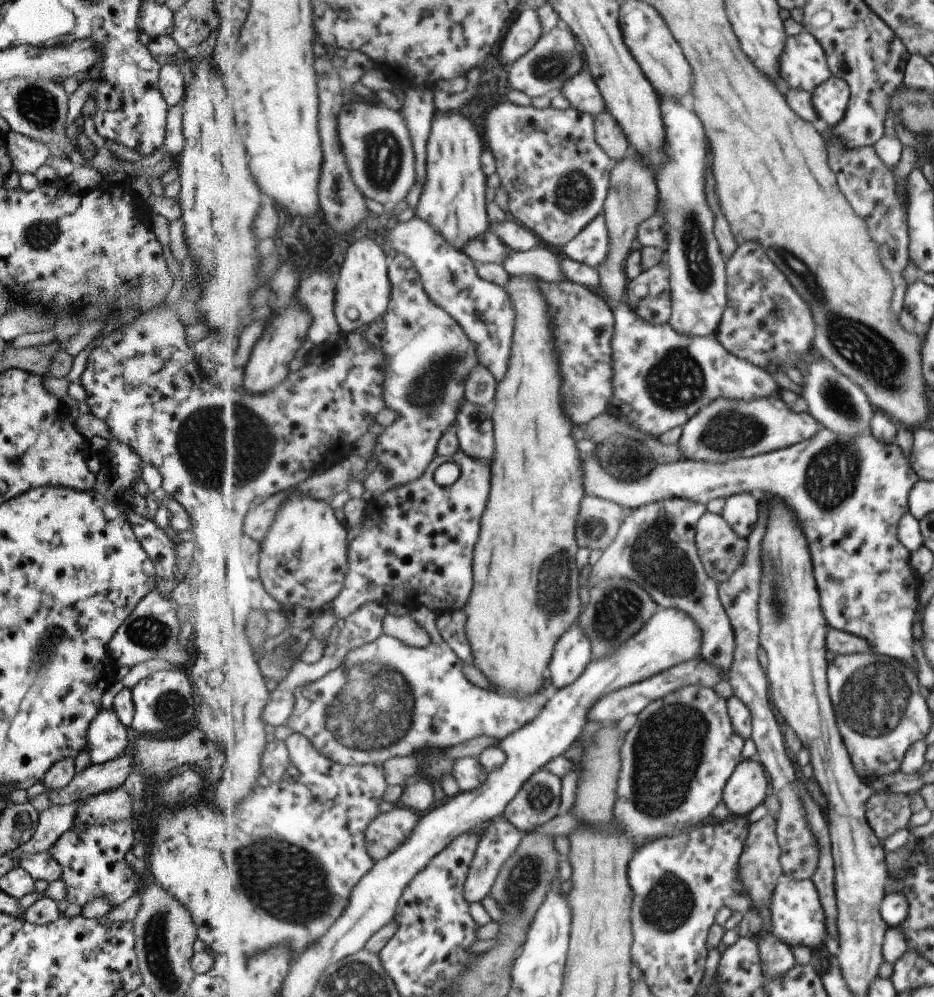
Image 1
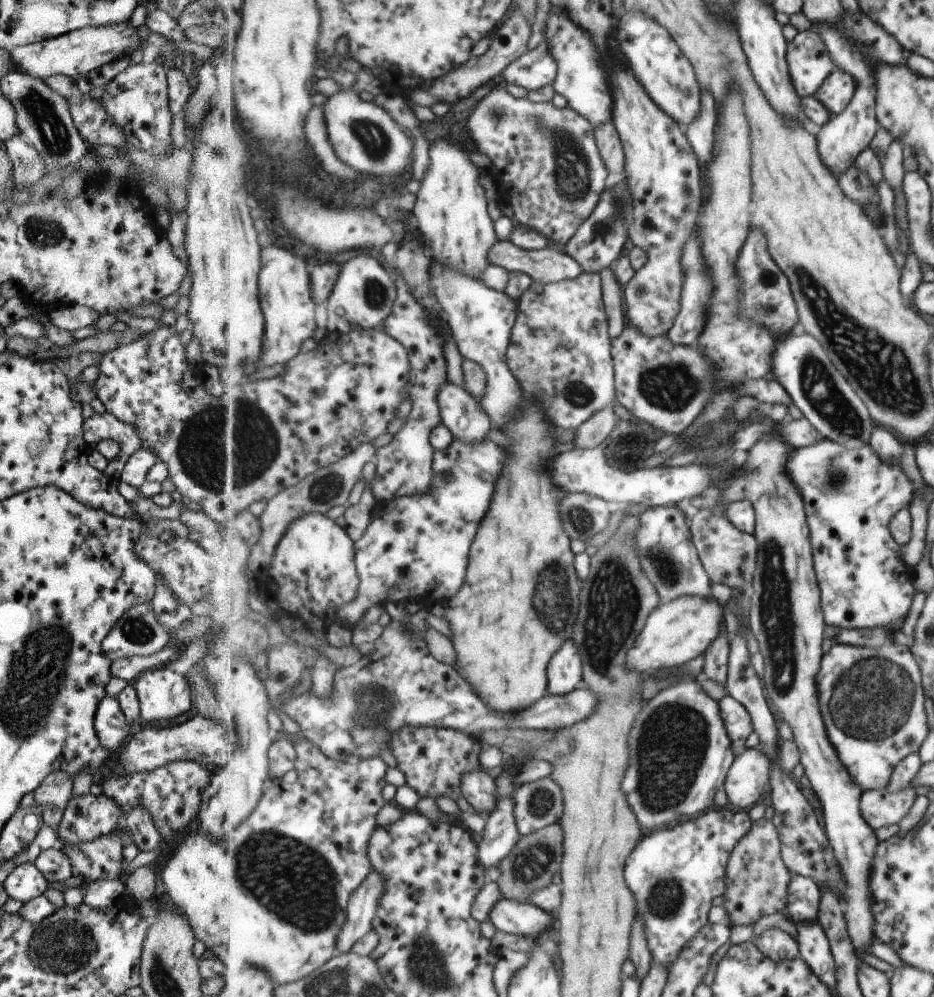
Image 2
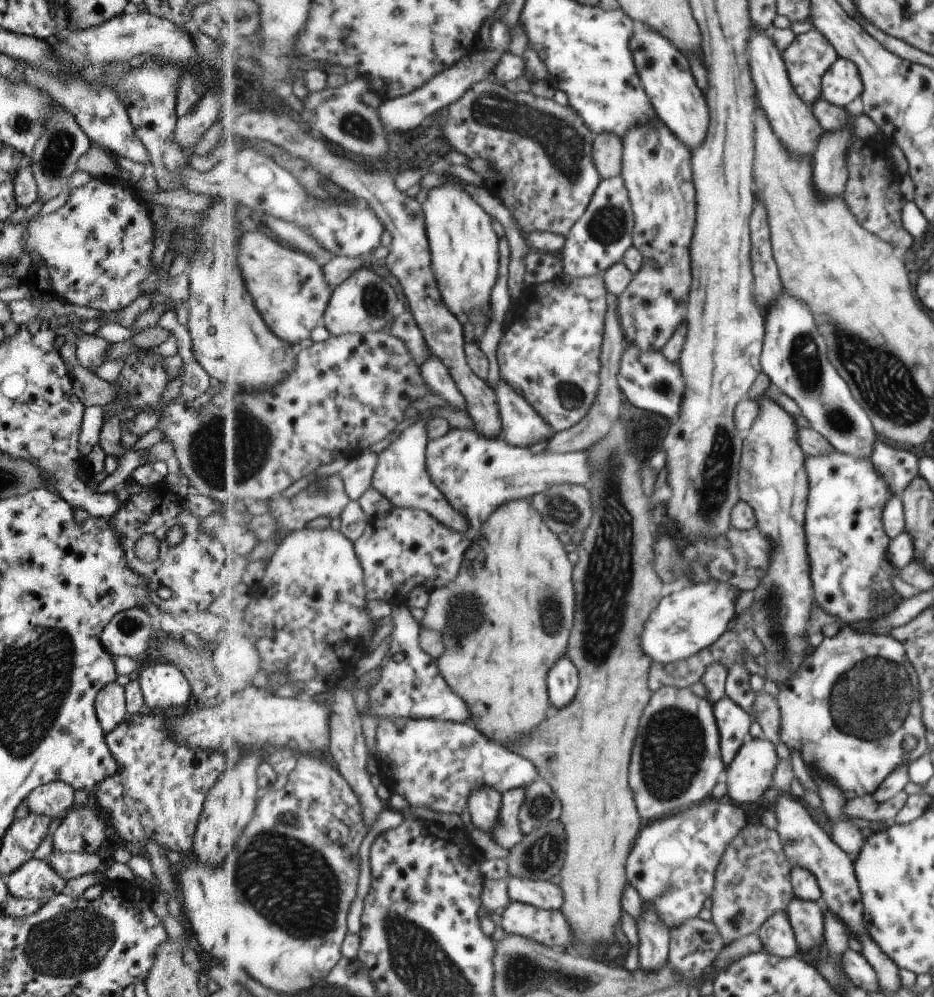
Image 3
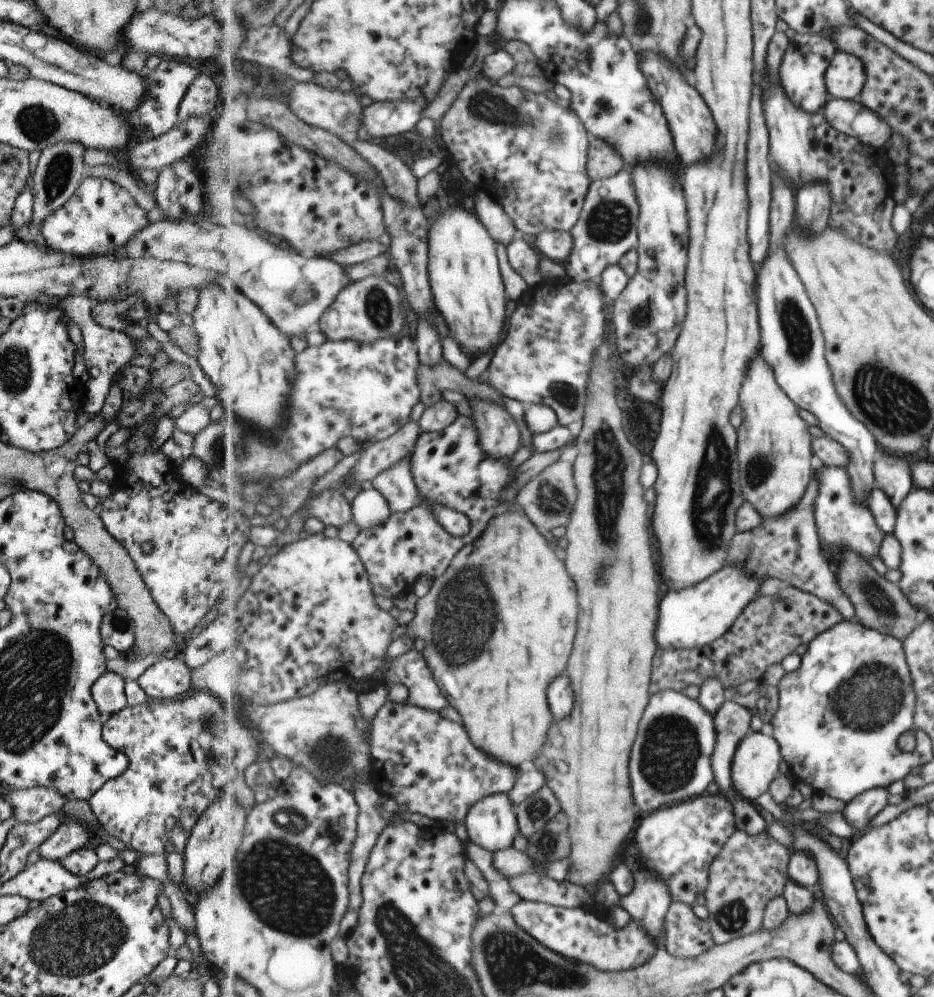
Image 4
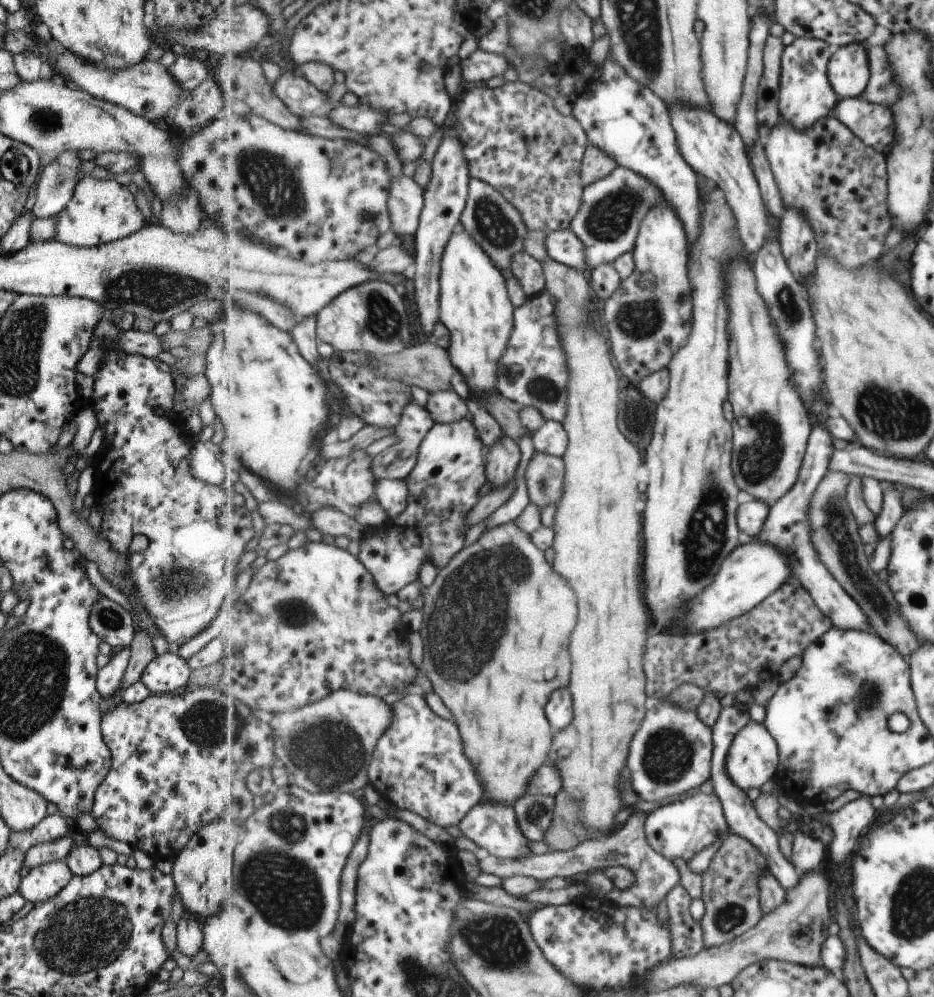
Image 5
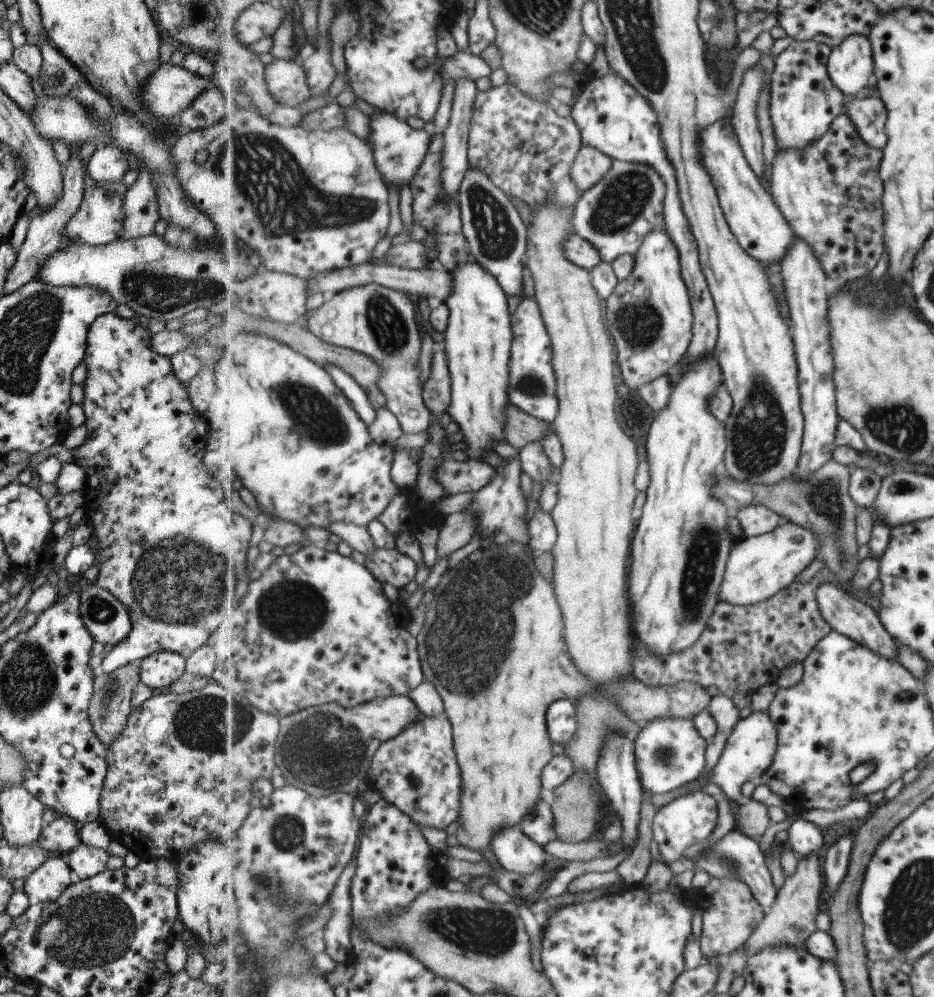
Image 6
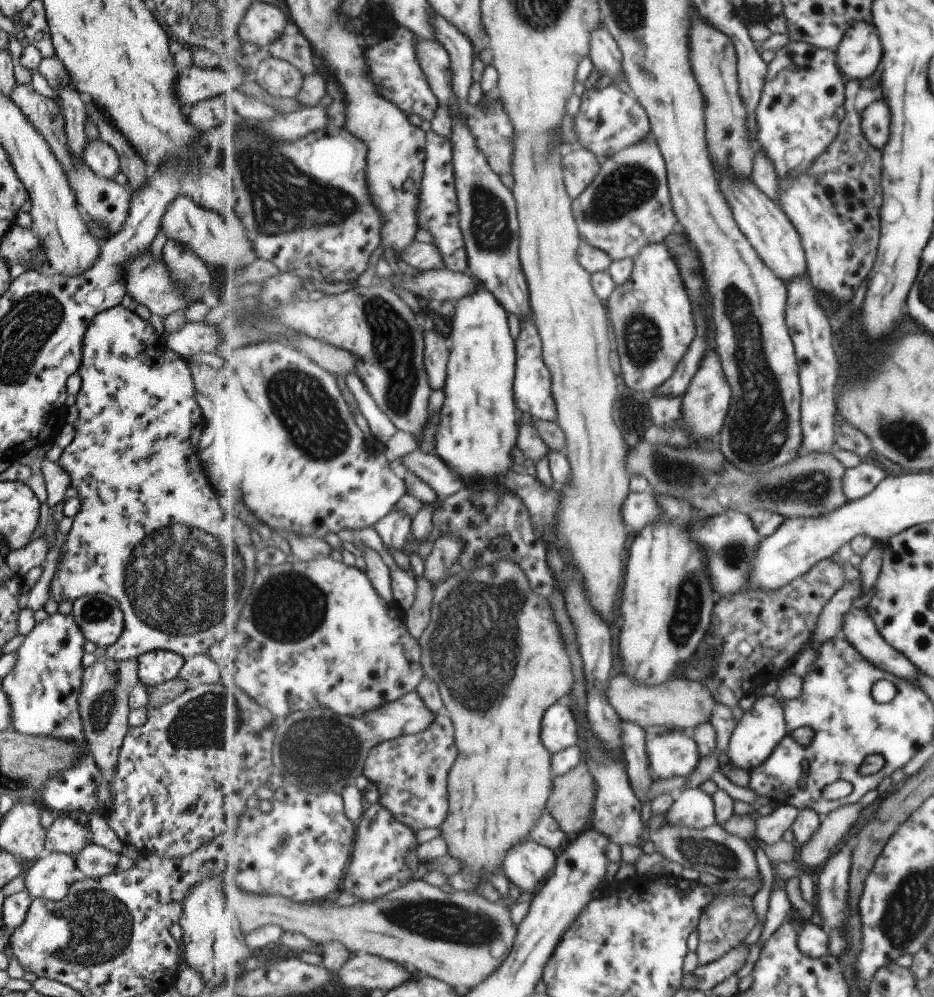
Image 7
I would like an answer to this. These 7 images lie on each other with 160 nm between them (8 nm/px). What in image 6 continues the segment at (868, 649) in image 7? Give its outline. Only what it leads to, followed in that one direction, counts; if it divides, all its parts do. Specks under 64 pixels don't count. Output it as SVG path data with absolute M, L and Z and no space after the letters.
M825 583L817 589L817 600L820 603L821 612L832 625L833 631L840 632L859 644L869 647L882 657L896 660L899 646L884 627L879 613L869 603L833 583Z

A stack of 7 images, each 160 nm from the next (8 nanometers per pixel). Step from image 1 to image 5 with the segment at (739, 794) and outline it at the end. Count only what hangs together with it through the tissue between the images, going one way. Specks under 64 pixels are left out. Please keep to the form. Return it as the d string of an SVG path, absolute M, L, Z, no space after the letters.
M752 721L735 736L727 756L727 774L742 790L759 790L765 782L776 780L780 757L780 746L777 745L776 738L772 736L764 723Z

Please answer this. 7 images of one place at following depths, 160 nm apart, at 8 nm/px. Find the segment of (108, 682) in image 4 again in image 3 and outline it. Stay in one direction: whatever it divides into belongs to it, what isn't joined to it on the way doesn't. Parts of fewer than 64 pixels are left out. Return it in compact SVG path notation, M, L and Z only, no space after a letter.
M114 681L101 688L97 692L94 708L103 734L109 734L125 718L126 704L123 687Z

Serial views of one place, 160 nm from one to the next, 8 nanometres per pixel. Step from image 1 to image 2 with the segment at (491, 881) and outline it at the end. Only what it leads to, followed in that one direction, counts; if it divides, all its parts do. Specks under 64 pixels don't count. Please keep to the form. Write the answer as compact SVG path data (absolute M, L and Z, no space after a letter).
M515 797L498 802L496 811L487 817L483 840L478 845L478 860L483 868L497 872L501 862L521 841L515 818Z

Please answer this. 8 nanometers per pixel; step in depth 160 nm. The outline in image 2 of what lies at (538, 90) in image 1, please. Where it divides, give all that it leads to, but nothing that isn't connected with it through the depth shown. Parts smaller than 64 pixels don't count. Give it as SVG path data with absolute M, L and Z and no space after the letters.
M543 40L535 49L509 64L504 71L504 79L508 84L536 91L547 84L553 86L558 72L559 64L549 50L549 40Z

